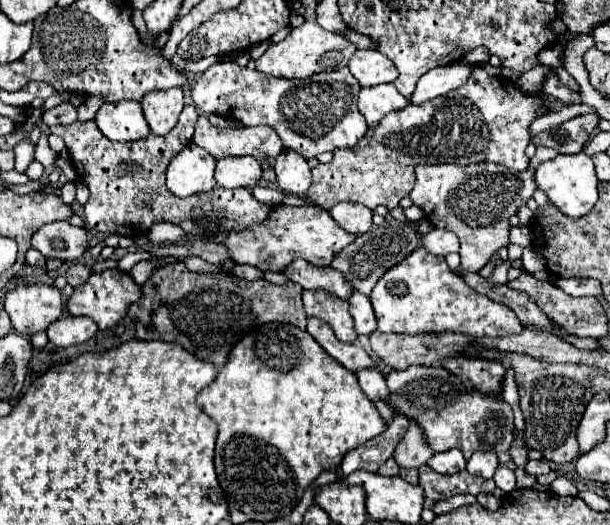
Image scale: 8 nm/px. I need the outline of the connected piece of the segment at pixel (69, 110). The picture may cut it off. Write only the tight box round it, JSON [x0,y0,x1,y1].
[42,101,76,127]

